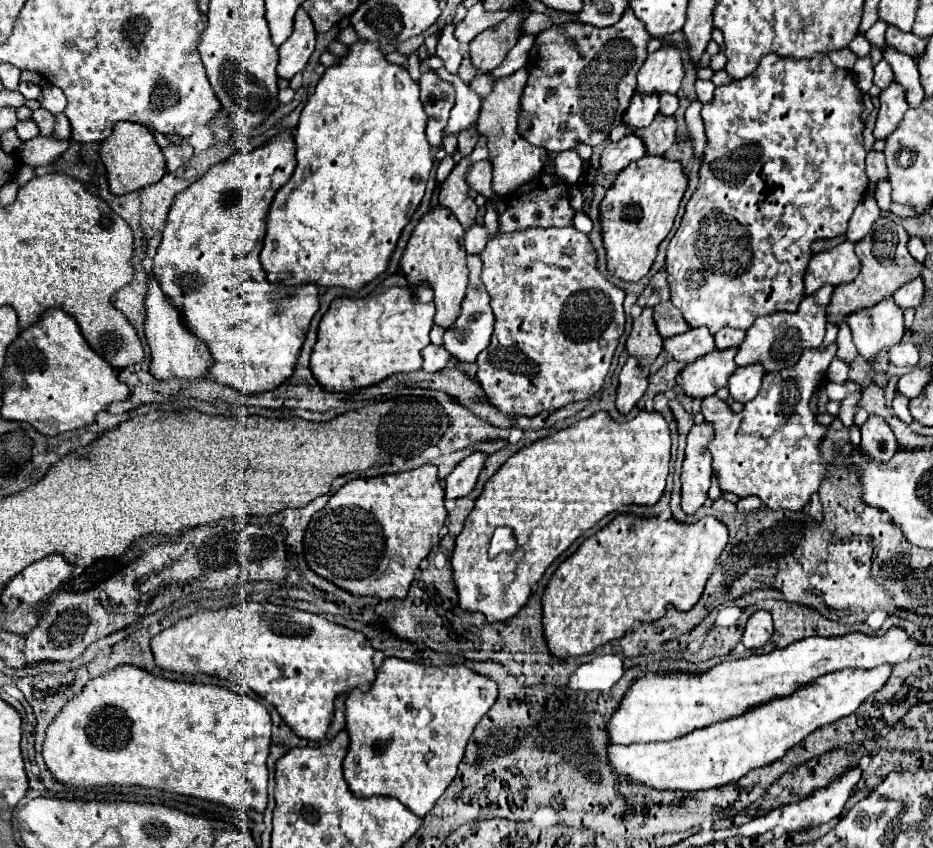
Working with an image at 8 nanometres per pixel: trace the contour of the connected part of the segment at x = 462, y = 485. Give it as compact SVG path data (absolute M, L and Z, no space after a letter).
M474 452L468 458L464 458L452 472L450 476L444 480L444 492L446 498L464 498L470 494L470 490L476 484L476 478L486 462L488 454L482 452Z

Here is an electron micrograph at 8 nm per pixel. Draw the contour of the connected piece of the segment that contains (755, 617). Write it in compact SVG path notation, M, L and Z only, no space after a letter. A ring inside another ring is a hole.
M758 610L750 616L746 624L746 632L742 636L742 644L746 648L762 648L772 636L772 616L766 610Z

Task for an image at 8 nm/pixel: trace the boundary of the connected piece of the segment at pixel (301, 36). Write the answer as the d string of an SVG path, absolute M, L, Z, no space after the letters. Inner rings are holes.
M300 8L294 18L294 32L280 46L280 62L276 68L278 76L290 80L296 72L300 72L314 52L314 42L316 42L314 24L310 16Z

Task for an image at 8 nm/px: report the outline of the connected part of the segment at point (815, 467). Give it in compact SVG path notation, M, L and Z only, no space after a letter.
M832 344L832 346L828 346L828 348L824 348L824 350L804 350L804 354L800 356L798 364L794 364L794 366L790 366L790 368L784 368L784 370L780 370L780 372L770 372L770 374L766 374L766 376L764 376L764 382L762 382L760 394L758 394L754 400L746 402L744 408L742 408L740 412L736 412L736 414L734 414L731 407L725 401L716 395L708 396L708 398L702 400L704 420L714 426L714 440L708 444L708 452L710 452L712 458L714 458L712 468L714 468L714 474L716 474L716 478L718 478L718 486L720 486L722 492L732 492L732 494L736 494L736 496L740 496L740 498L758 496L758 498L762 500L762 504L768 506L770 510L782 510L782 508L786 508L786 510L804 510L804 508L810 504L812 494L818 492L818 488L820 488L820 484L824 482L824 478L828 476L828 468L830 468L830 464L824 462L822 456L820 456L820 442L826 438L826 426L822 426L822 424L816 420L816 412L810 408L810 398L816 394L818 386L820 386L822 380L826 378L826 370L828 370L828 366L830 366L830 362L832 362L834 358L836 358L836 344Z

